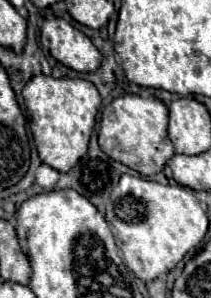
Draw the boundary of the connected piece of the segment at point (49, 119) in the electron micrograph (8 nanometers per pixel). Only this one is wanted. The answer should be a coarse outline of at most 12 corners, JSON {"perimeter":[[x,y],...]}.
{"perimeter":[[39,74],[23,100],[41,162],[69,172],[101,104],[81,78]]}

